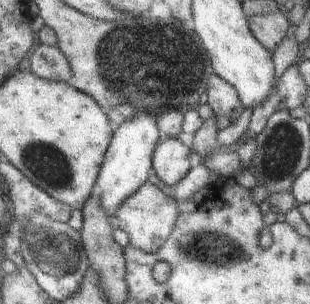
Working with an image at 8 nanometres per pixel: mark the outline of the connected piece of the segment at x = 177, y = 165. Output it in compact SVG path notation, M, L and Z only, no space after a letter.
M168 136L160 140L155 151L155 169L158 177L172 185L178 183L192 167L191 149L178 136Z

